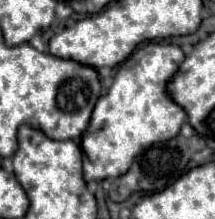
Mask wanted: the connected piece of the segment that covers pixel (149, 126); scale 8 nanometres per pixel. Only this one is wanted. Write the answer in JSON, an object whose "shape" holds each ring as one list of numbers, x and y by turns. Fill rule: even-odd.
{"shape":[[147,43,121,65,107,95,97,99,91,123,81,139,81,147,93,165,83,167,85,181,119,177,127,173,131,161,143,149,179,135,187,113,171,99,171,95,167,93,167,83,177,73,183,59,185,55,177,45]]}

